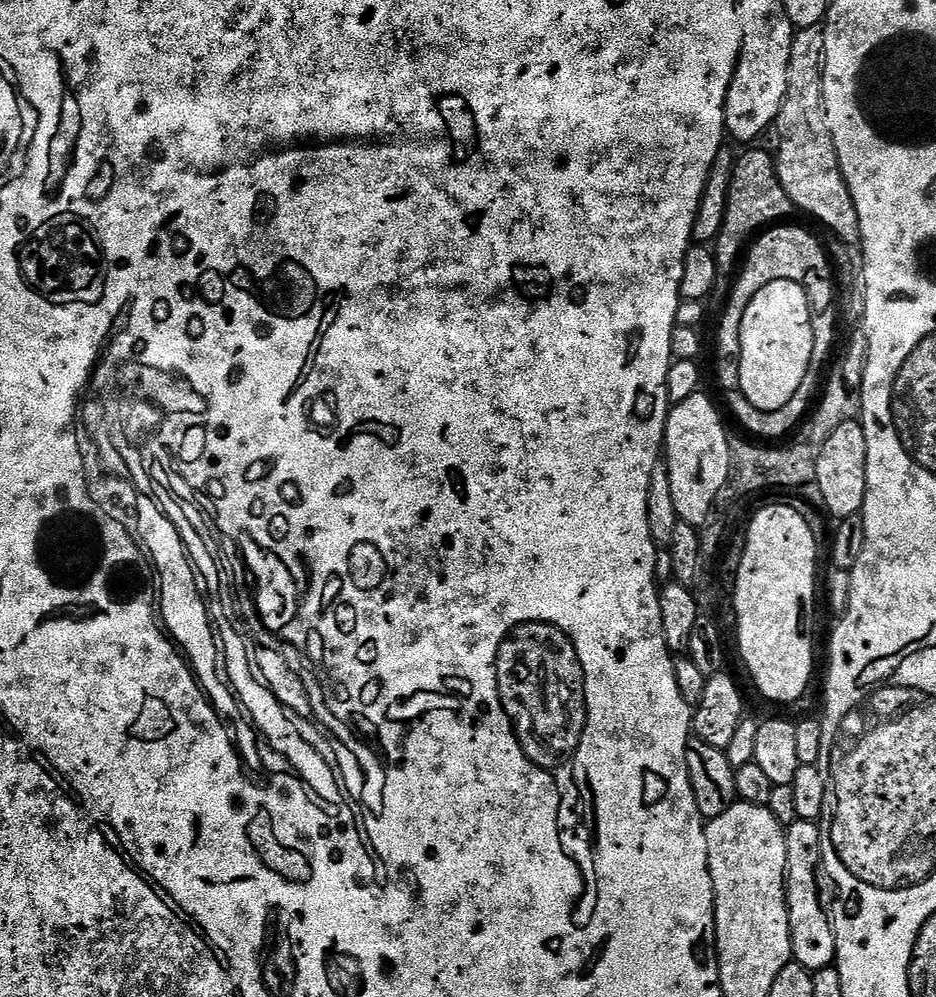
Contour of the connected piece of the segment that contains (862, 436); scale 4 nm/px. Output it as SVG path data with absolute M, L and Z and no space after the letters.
M859 419L844 422L838 426L824 444L819 445L816 455L817 474L814 486L822 490L822 498L826 498L823 511L843 522L859 517L864 511L868 483L866 482L866 434L863 423Z

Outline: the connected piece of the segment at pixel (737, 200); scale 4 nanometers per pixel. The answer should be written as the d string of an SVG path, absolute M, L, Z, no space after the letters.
M744 152L741 156L737 155L732 165L732 181L728 187L726 218L714 241L719 279L731 281L737 275L738 265L753 237L777 222L787 221L784 219L791 212L794 212L794 205L782 186L780 175L776 172L773 153Z

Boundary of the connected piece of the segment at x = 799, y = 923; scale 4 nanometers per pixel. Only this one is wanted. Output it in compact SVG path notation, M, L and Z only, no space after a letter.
M796 820L786 828L792 960L813 974L821 972L823 968L831 968L836 963L836 935L826 908L824 912L824 904L820 901L820 884L816 881L816 871L820 868L824 848L826 852L826 836L820 833L820 826L814 820Z

